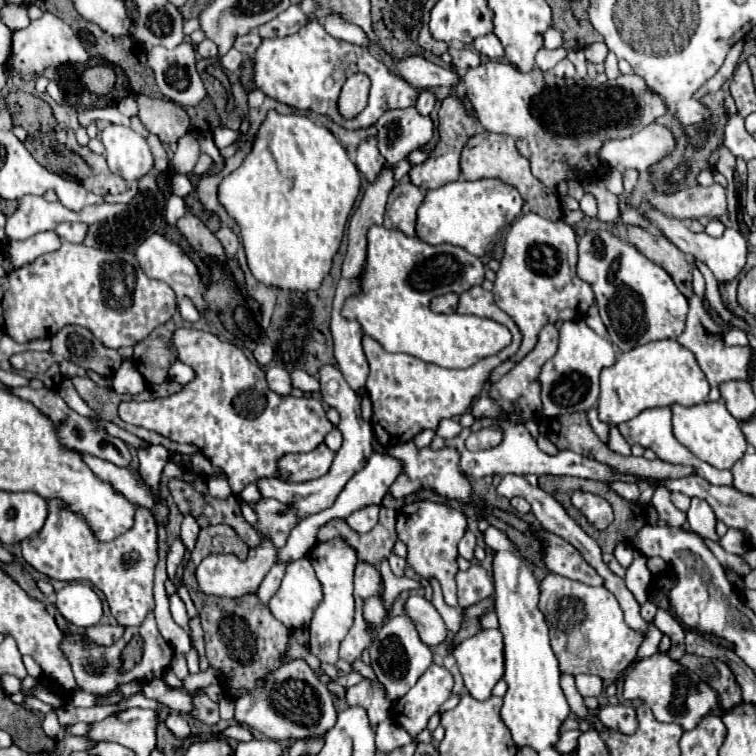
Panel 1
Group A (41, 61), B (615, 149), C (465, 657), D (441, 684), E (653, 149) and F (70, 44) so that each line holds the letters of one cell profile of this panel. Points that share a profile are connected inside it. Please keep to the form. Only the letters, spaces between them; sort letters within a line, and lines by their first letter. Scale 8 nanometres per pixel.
A F
B E
C
D

